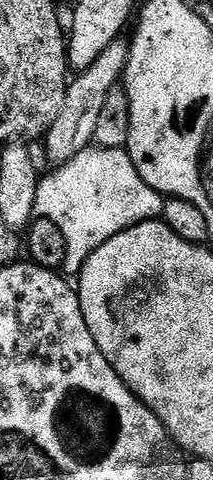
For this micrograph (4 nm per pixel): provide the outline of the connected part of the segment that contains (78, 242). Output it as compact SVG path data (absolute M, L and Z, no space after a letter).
M92 146L40 179L35 210L39 216L49 218L49 222L53 222L53 226L64 235L62 271L75 278L83 271L87 259L102 244L109 242L109 238L146 220L160 219L164 199L162 192L153 190L153 186L137 174L137 166L133 166L131 155L126 150Z

